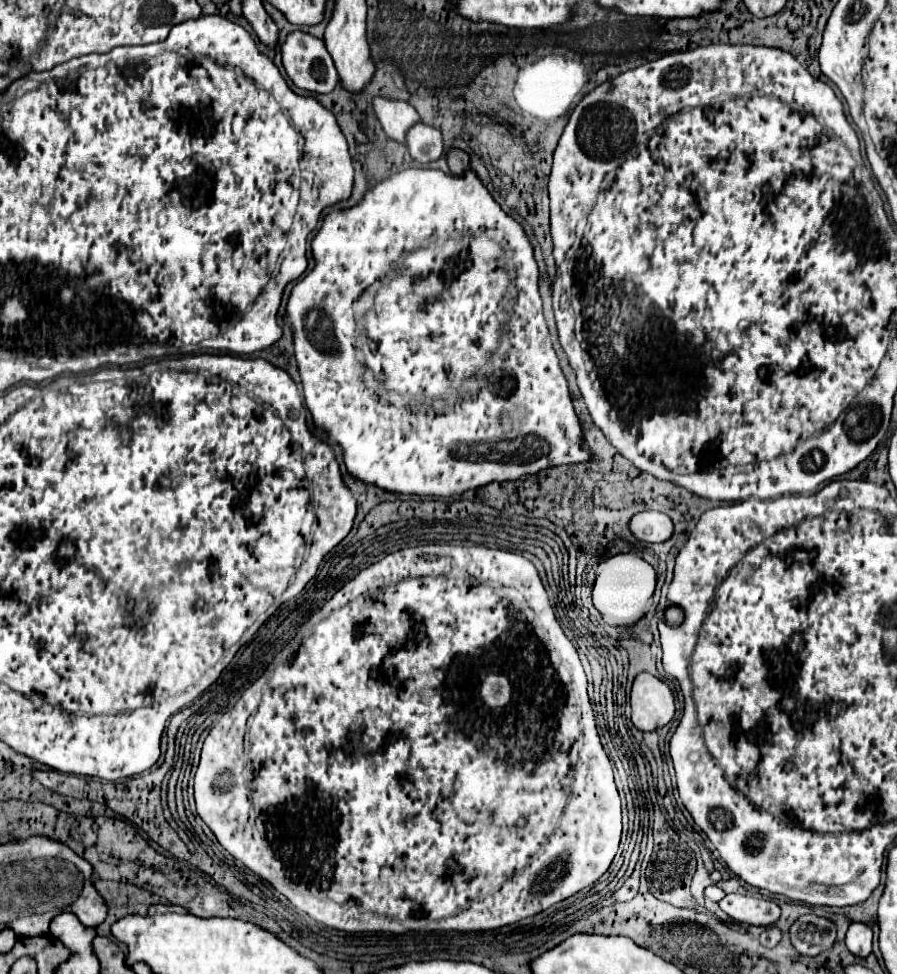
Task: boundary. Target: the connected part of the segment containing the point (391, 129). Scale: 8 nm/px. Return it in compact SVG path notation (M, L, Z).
M373 98L373 110L385 134L397 142L405 142L407 130L421 120L409 102L399 102L393 98Z

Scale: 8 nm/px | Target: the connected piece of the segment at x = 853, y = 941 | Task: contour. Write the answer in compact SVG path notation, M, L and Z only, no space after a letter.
M851 922L847 936L845 936L845 944L849 948L849 952L853 952L859 958L865 958L871 952L871 942L873 942L873 932L867 924L863 922Z

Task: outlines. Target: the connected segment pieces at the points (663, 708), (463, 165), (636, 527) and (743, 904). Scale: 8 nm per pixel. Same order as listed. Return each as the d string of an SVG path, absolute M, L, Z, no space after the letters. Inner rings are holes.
M641 672L631 690L631 722L641 732L663 728L675 716L673 692L659 678Z
M449 148L445 150L445 158L449 164L449 170L453 174L463 174L463 170L469 168L469 154L459 150L459 148Z
M639 512L629 520L629 530L641 542L665 542L673 534L673 522L661 512Z
M727 894L719 902L721 910L737 922L753 926L773 926L779 920L779 906L773 900L745 896L745 894Z

